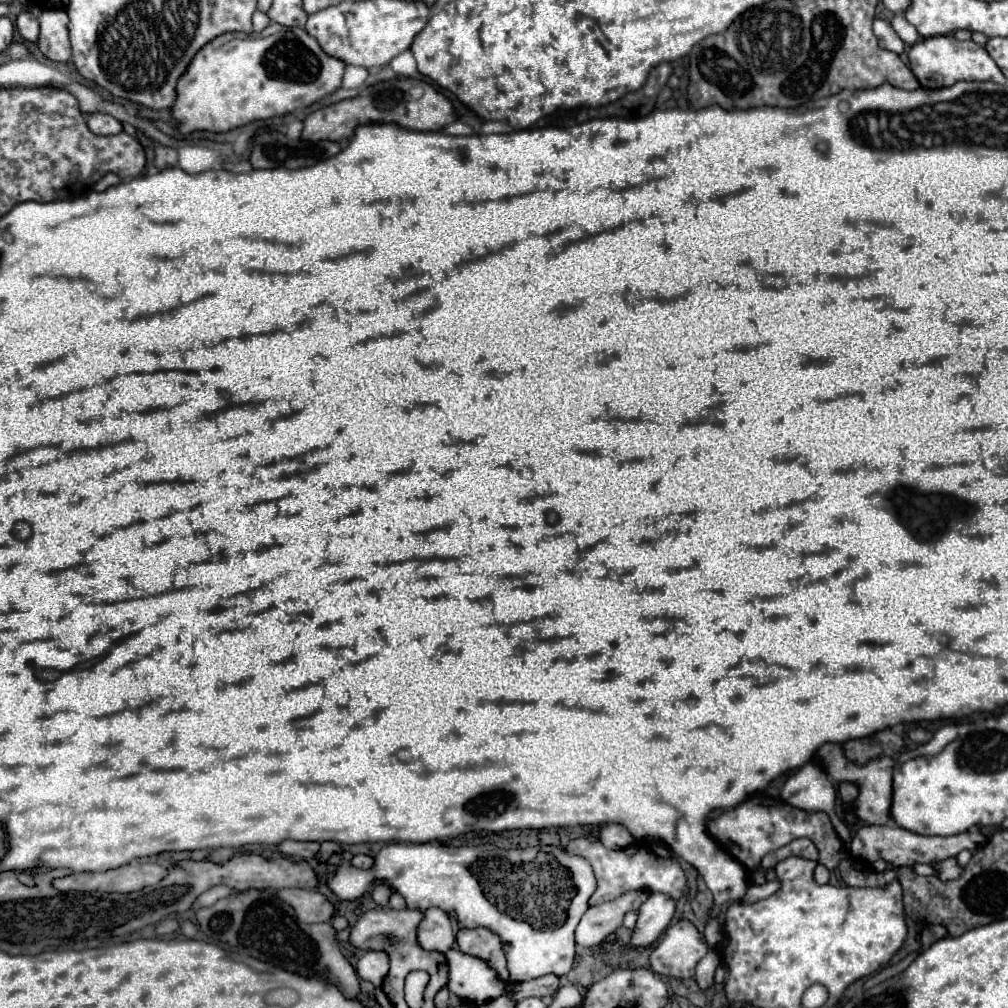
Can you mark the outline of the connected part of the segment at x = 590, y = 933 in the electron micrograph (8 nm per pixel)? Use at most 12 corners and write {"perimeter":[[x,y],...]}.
{"perimeter":[[646,891],[590,907],[576,929],[582,947],[600,945],[638,911]]}

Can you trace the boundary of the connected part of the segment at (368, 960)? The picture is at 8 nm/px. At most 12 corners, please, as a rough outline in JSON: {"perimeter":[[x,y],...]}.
{"perimeter":[[364,953],[356,971],[378,987],[388,975],[388,955]]}

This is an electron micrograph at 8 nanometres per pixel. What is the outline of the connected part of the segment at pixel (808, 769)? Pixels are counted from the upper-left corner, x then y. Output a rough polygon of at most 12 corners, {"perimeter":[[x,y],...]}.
{"perimeter":[[806,763],[780,797],[804,811],[826,811],[846,849],[852,835],[835,812],[836,787]]}

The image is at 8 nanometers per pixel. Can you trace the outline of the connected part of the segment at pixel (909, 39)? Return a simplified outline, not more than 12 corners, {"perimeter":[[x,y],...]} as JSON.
{"perimeter":[[896,15],[890,25],[904,43],[918,41],[916,27]]}

